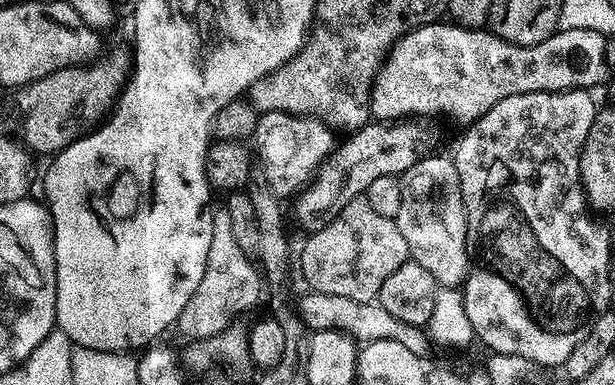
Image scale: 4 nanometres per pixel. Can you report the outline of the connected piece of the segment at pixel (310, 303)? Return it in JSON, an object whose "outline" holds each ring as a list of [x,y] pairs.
{"outline":[[[318,291],[306,294],[306,299],[299,303],[299,314],[305,320],[306,328],[310,332],[315,331],[341,331],[351,336],[358,344],[374,343],[390,339],[399,341],[399,345],[407,345],[411,353],[424,356],[425,349],[429,346],[427,335],[420,327],[412,327],[391,317],[387,309],[379,302],[359,303],[351,301],[349,297],[331,297]]]}

